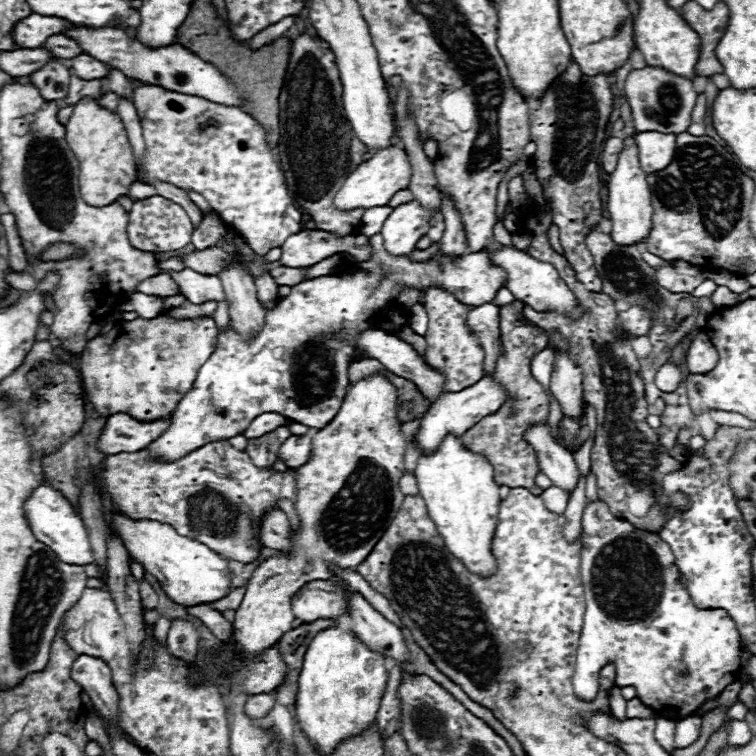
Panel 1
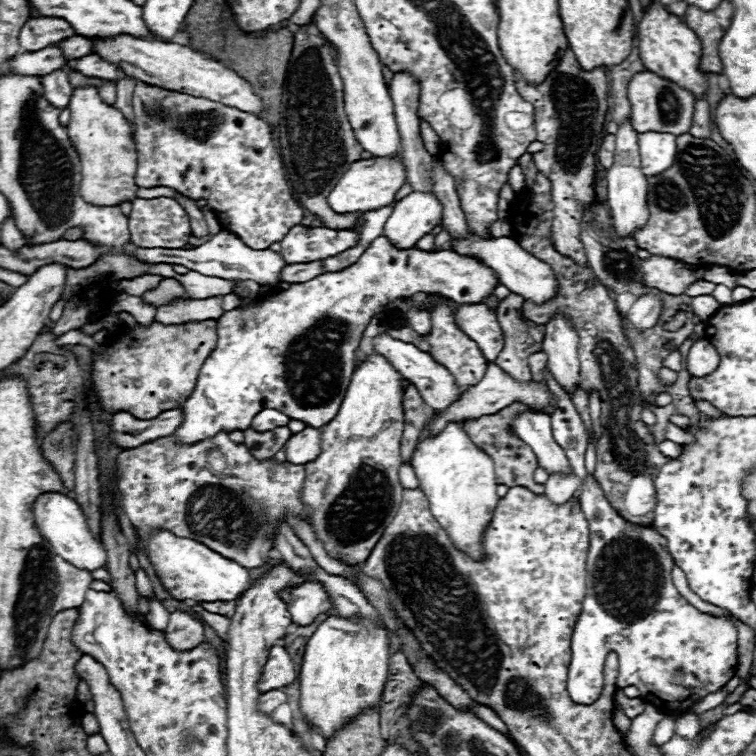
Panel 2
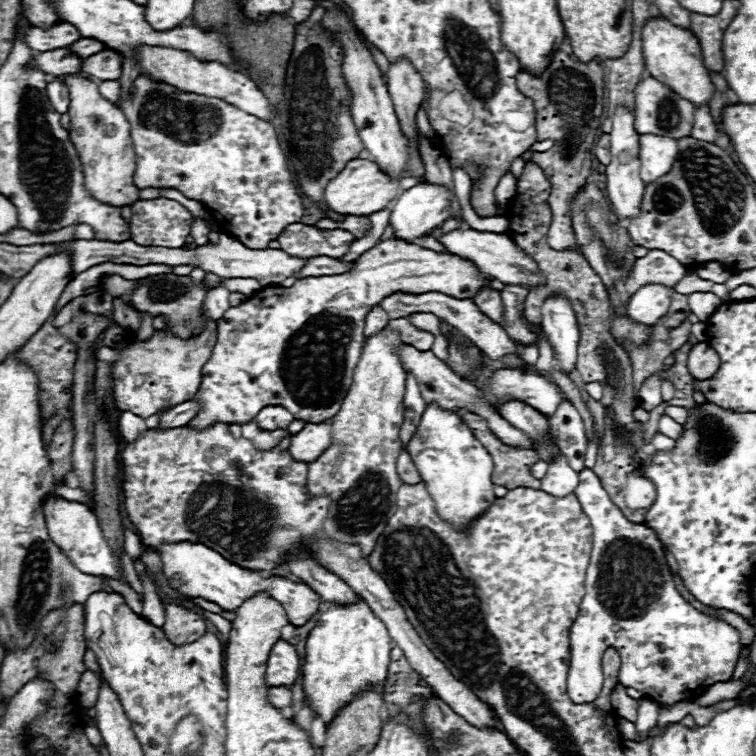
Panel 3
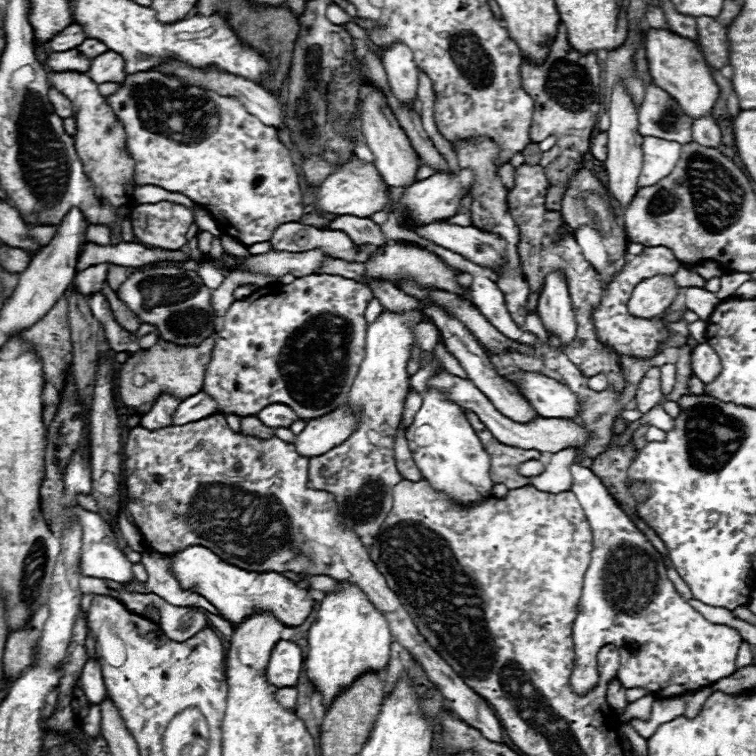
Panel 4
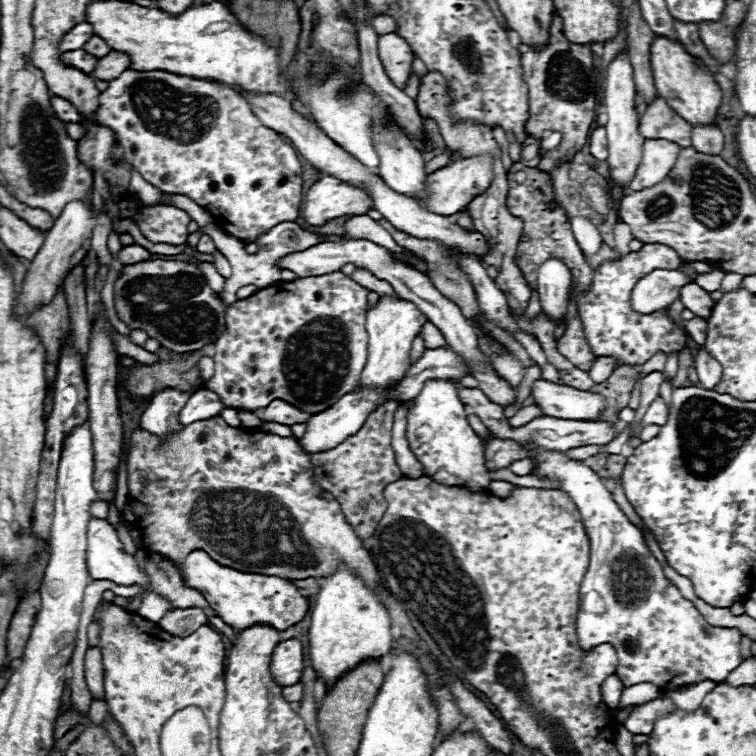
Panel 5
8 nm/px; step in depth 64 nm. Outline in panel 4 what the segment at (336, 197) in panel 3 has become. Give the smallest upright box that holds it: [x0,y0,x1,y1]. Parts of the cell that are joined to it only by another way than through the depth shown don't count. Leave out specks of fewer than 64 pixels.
[316,160,388,218]

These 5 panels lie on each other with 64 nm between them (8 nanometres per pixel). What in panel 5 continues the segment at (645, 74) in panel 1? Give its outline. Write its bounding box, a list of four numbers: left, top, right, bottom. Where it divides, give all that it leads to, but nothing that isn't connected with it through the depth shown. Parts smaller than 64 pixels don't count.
[640,96,692,148]

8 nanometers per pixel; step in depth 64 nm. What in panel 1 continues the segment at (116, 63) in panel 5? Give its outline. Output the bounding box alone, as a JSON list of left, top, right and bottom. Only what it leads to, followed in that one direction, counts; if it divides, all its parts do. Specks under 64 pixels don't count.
[72,54,108,80]

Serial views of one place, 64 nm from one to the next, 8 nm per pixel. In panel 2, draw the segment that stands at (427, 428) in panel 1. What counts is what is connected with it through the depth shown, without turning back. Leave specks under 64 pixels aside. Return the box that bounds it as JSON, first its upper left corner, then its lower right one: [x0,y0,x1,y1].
[432,364,552,432]

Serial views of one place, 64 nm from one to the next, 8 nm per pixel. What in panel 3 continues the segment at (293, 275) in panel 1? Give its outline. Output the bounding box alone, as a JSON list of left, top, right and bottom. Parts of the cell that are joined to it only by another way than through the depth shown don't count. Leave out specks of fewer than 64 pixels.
[294,256,354,278]

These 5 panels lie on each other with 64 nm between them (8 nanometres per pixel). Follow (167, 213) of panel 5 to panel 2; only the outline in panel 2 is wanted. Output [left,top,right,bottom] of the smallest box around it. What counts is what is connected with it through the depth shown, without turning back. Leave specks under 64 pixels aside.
[128,198,192,248]

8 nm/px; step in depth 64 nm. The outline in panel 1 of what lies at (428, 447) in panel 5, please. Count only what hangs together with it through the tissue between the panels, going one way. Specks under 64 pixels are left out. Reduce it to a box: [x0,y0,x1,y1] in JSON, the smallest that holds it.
[416,434,498,574]

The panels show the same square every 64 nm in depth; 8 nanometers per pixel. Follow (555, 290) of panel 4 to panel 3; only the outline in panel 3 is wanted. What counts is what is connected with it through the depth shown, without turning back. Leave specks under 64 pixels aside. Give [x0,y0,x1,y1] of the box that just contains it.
[542,296,578,372]

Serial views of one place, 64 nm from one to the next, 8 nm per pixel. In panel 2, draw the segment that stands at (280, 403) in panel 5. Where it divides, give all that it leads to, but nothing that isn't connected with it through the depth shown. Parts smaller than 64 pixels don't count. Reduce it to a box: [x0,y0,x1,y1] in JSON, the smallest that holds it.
[252,408,290,432]

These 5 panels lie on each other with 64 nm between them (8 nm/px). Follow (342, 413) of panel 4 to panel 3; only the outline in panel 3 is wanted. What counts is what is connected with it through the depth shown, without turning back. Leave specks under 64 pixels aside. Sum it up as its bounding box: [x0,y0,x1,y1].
[290,418,332,462]

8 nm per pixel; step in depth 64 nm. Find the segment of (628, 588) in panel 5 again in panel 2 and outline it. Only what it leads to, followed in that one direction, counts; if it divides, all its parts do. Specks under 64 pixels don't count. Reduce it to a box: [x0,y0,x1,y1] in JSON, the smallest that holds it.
[568,476,738,712]

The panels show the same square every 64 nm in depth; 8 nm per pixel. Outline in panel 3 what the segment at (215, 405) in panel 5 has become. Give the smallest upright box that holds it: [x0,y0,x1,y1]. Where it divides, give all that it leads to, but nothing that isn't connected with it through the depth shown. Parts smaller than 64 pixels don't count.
[158,400,200,430]

